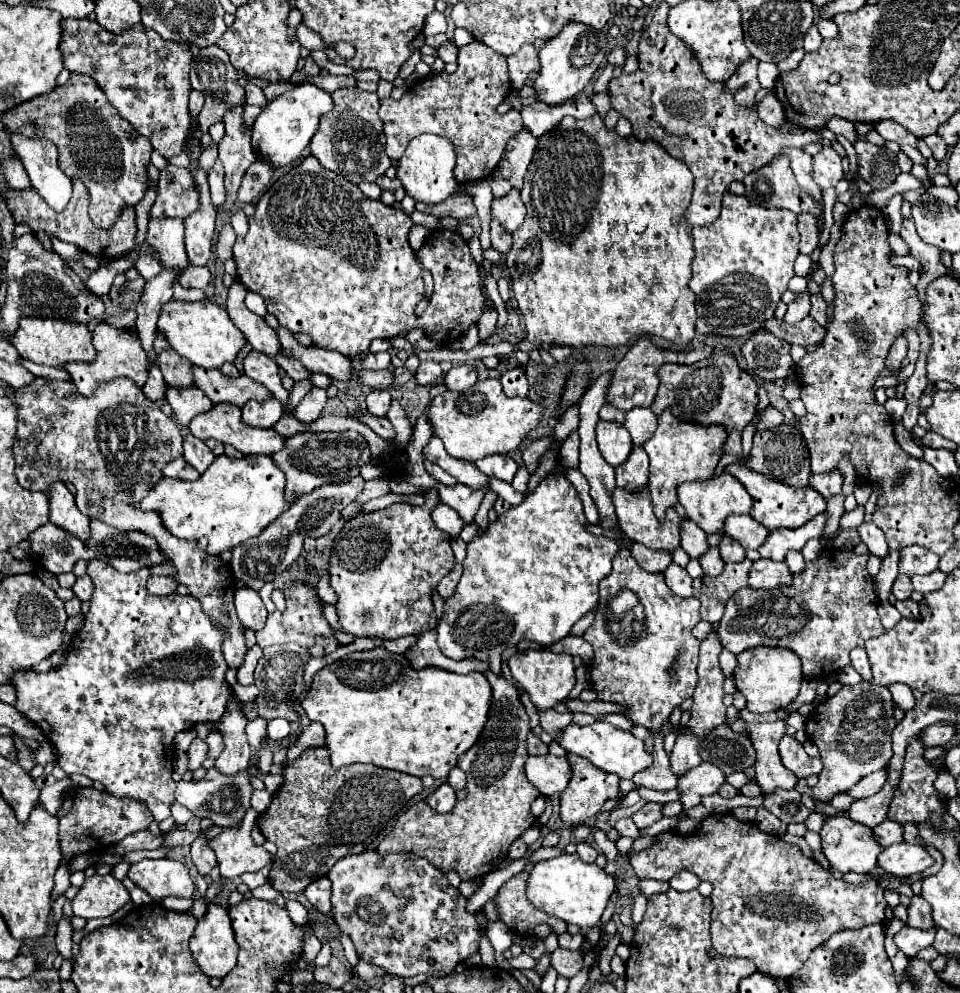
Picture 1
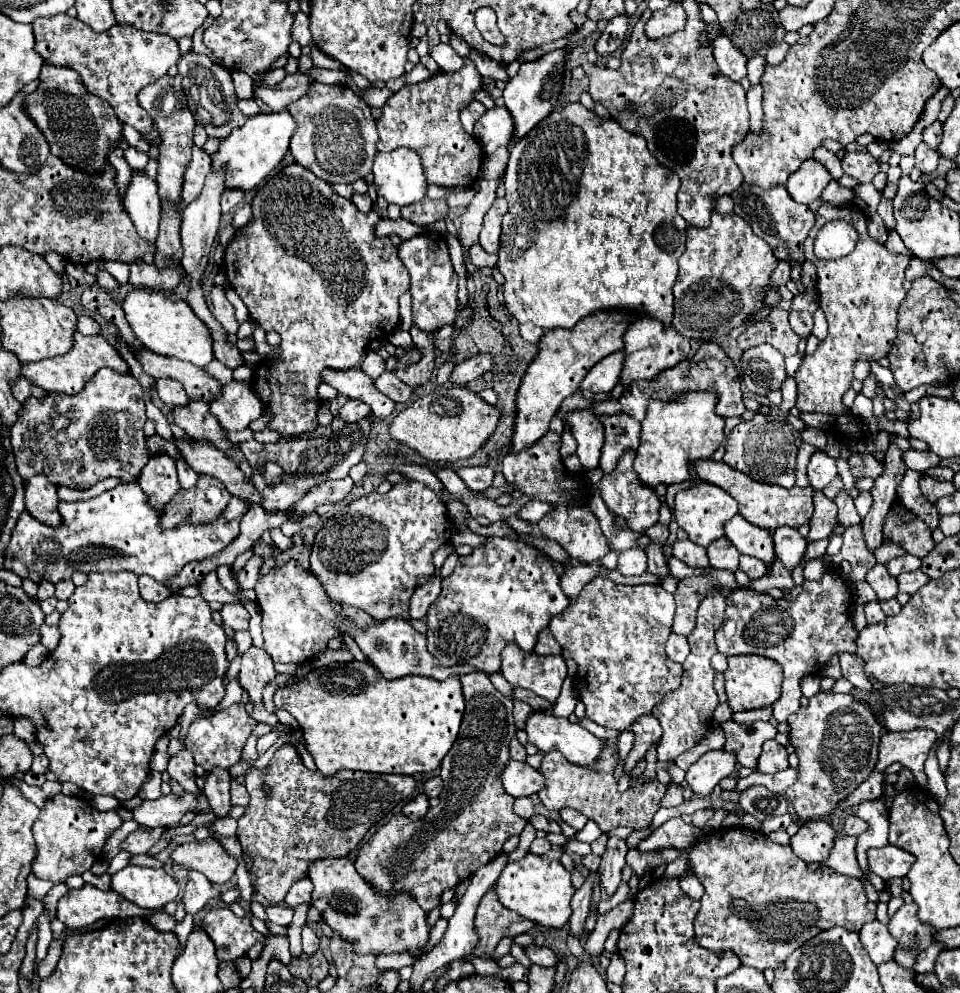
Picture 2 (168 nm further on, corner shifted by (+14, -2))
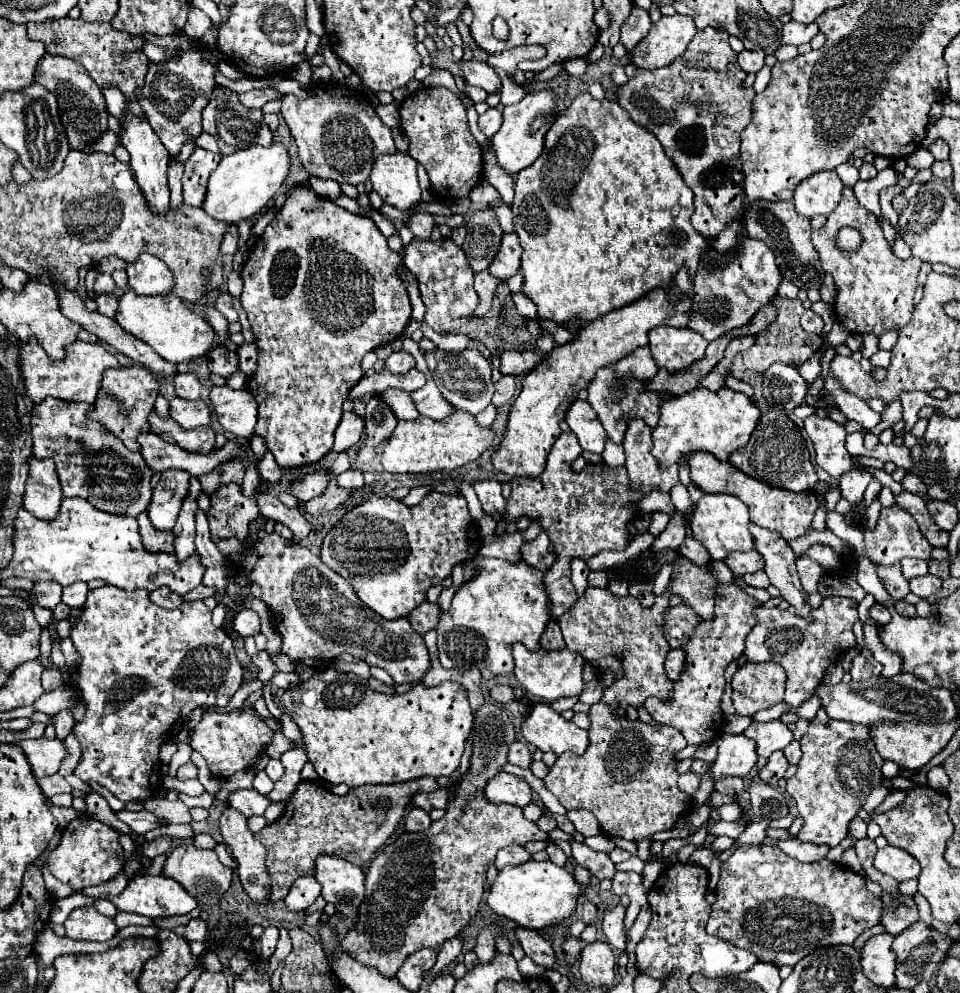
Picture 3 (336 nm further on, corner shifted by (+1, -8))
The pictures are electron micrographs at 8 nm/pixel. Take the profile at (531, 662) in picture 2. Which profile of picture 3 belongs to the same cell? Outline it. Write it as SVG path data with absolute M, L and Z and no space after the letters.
M514 644L512 656L516 662L514 674L516 674L518 682L522 684L522 688L528 690L532 696L544 700L544 702L554 702L554 700L566 698L566 696L578 696L584 688L584 682L582 682L584 658L576 652L570 652L568 648L552 650L552 652L546 652L546 650L530 652L530 650L526 650L526 646Z

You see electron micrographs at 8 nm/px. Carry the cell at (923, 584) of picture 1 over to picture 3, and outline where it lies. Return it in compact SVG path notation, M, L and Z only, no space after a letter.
M928 573L925 576L918 576L910 580L910 592L920 596L920 598L928 598L941 589L942 583L942 579Z

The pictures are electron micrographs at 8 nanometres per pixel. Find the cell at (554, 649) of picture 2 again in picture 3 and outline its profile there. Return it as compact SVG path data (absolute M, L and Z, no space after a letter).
M550 620L546 624L546 630L540 638L540 646L542 650L562 650L566 644L564 644L564 638L562 638L562 632L560 632L560 626L556 620Z

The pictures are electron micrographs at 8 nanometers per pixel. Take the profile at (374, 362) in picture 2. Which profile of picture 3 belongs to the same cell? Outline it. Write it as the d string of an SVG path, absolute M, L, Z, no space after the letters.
M406 350L392 352L390 358L386 360L386 368L394 370L394 374L404 374L404 372L408 372L414 366L416 366L416 360Z

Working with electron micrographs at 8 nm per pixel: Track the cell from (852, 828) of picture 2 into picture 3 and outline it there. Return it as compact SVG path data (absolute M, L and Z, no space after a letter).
M856 816L856 818L850 822L848 832L850 832L850 836L854 836L854 838L866 838L866 822Z

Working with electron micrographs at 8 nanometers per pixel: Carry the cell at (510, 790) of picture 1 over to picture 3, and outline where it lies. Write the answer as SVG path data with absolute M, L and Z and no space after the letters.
M486 702L476 712L476 736L474 736L474 752L468 774L460 780L456 788L456 798L446 808L446 814L432 822L424 832L404 832L392 844L378 852L366 872L366 896L358 908L358 920L352 930L342 938L344 950L350 950L354 958L358 958L366 966L374 966L386 974L396 974L402 962L416 950L430 948L436 954L448 938L454 938L462 932L462 928L476 916L478 904L484 894L484 876L488 864L494 862L498 850L520 844L524 846L530 840L546 840L548 834L542 832L536 822L524 818L522 808L510 804L490 804L482 798L482 786L494 774L502 772L502 766L508 764L506 752L508 744L516 740L516 730L512 720L508 718L502 704Z

